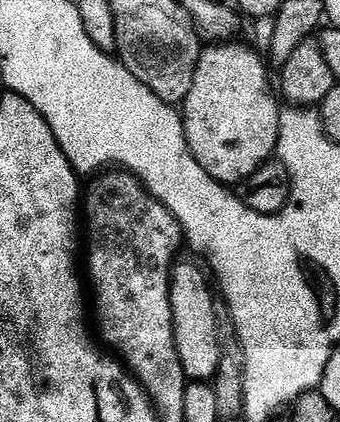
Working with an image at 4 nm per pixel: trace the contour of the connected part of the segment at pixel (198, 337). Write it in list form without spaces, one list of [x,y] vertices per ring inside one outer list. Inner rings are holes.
[[[181,262],[170,271],[170,303],[176,352],[190,382],[210,382],[216,372],[216,364],[220,364],[220,340],[216,340],[218,325],[214,307],[216,294],[211,279],[202,275],[200,267],[190,262]]]

